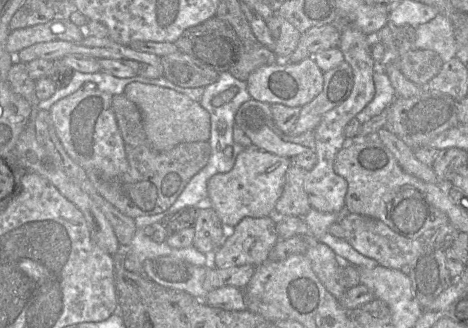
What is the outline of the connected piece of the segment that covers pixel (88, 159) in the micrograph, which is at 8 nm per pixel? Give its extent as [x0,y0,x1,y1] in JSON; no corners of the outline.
[49,87,128,176]

